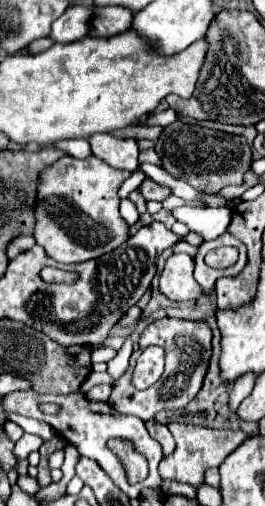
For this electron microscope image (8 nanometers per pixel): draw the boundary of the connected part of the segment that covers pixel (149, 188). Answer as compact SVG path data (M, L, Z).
M144 179L144 183L140 185L140 193L144 195L146 201L164 201L168 195L172 195L170 187L164 187L160 183L154 183L152 179Z

